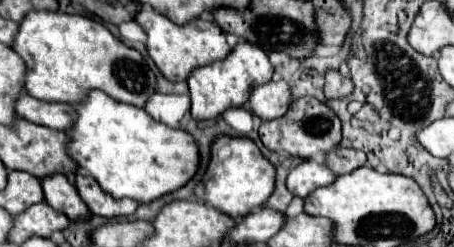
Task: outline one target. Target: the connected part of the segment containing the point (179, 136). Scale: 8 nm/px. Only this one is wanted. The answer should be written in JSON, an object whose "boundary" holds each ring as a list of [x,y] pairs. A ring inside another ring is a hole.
{"boundary":[[[91,91],[87,101],[77,103],[75,109],[79,117],[75,121],[75,127],[69,131],[71,135],[69,153],[77,161],[77,165],[85,169],[91,177],[95,177],[99,185],[115,199],[129,197],[139,203],[151,203],[161,195],[181,189],[189,179],[195,177],[201,157],[199,157],[197,141],[187,131],[173,129],[165,123],[159,123],[145,109],[119,103],[109,95],[105,95],[103,91]]]}

